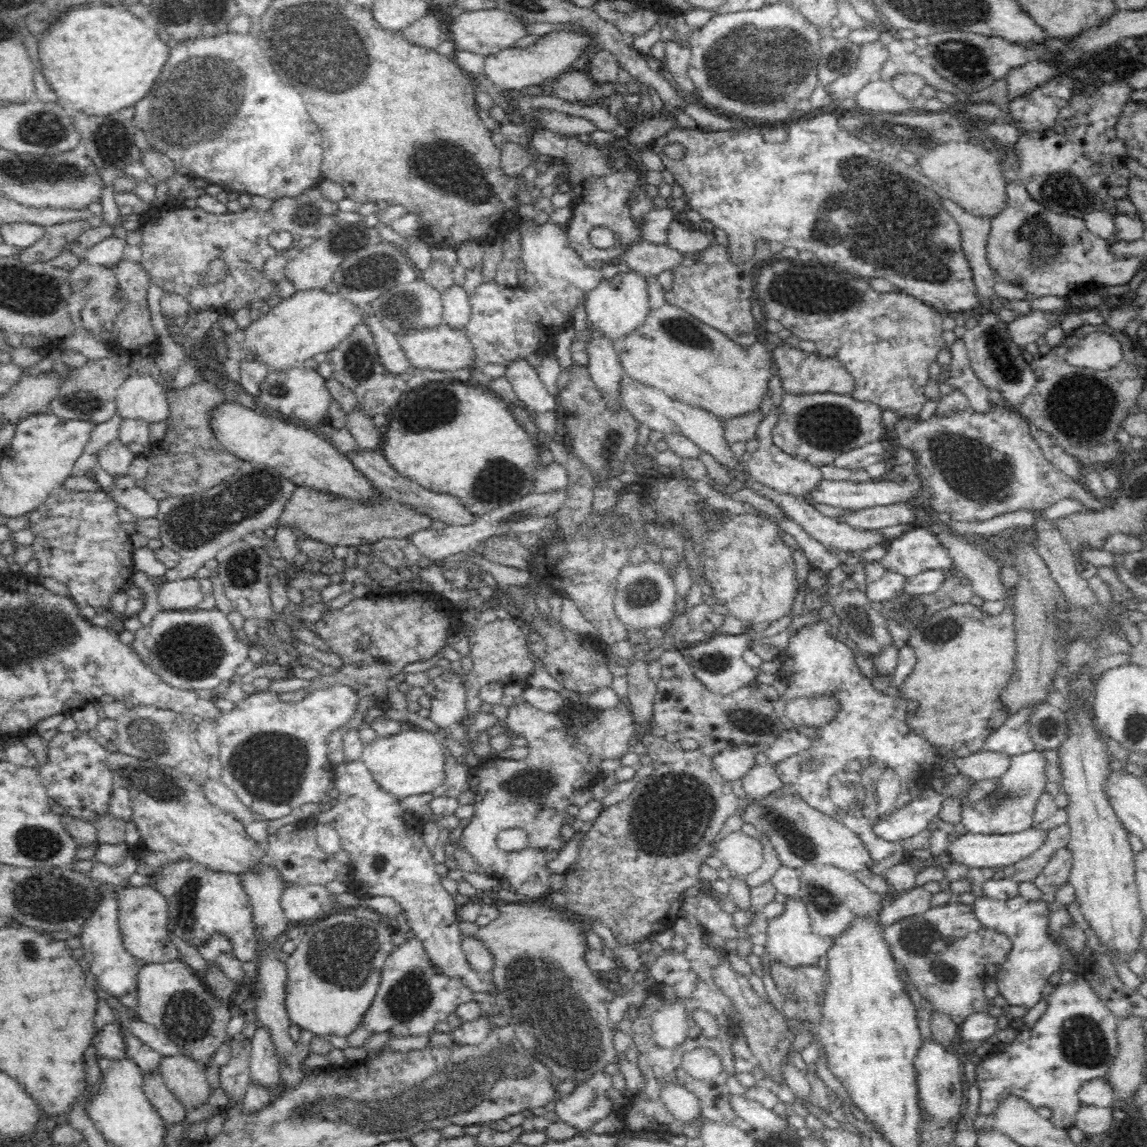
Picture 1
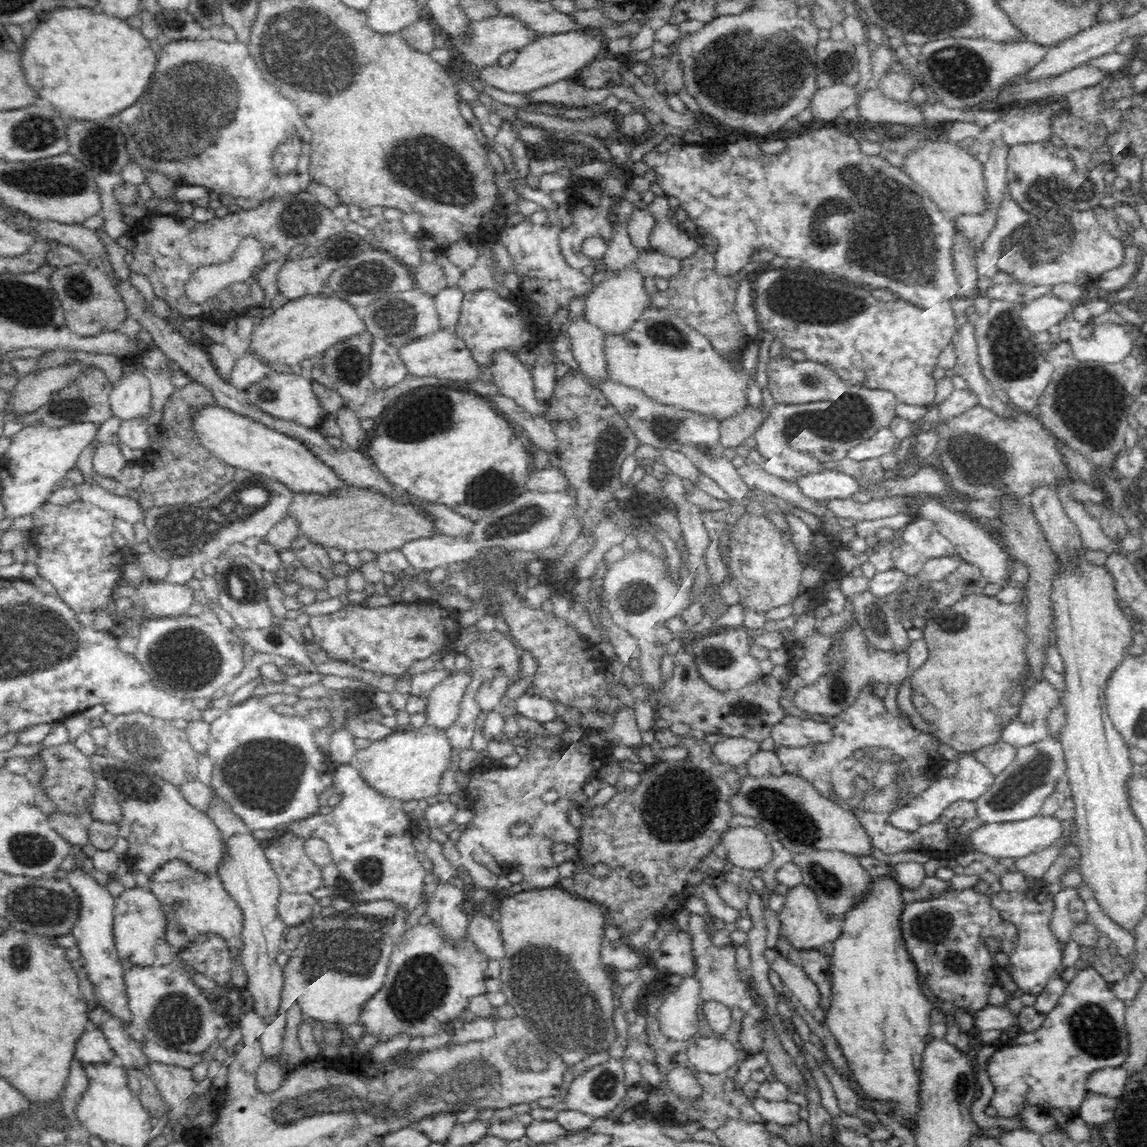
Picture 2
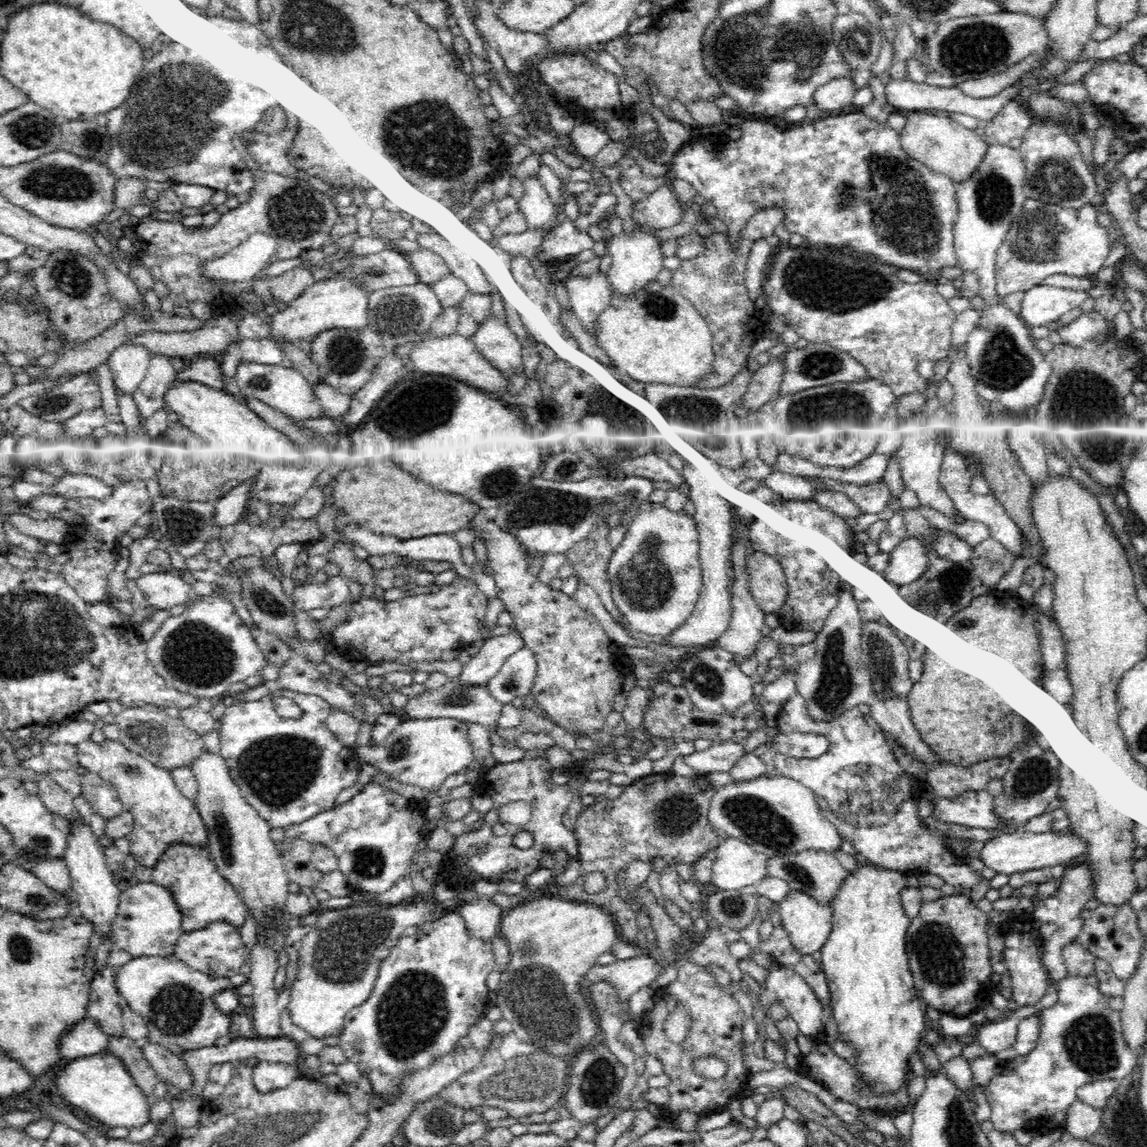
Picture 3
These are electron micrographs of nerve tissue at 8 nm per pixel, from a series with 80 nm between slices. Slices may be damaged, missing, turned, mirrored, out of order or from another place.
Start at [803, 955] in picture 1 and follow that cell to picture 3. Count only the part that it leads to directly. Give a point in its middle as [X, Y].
[808, 925]

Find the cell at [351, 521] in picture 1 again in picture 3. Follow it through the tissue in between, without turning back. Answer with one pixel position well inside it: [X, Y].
[385, 500]

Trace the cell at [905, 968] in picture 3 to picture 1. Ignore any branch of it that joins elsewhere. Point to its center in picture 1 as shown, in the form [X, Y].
[870, 1030]

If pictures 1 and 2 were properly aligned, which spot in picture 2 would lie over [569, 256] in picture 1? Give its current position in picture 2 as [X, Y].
[561, 265]

